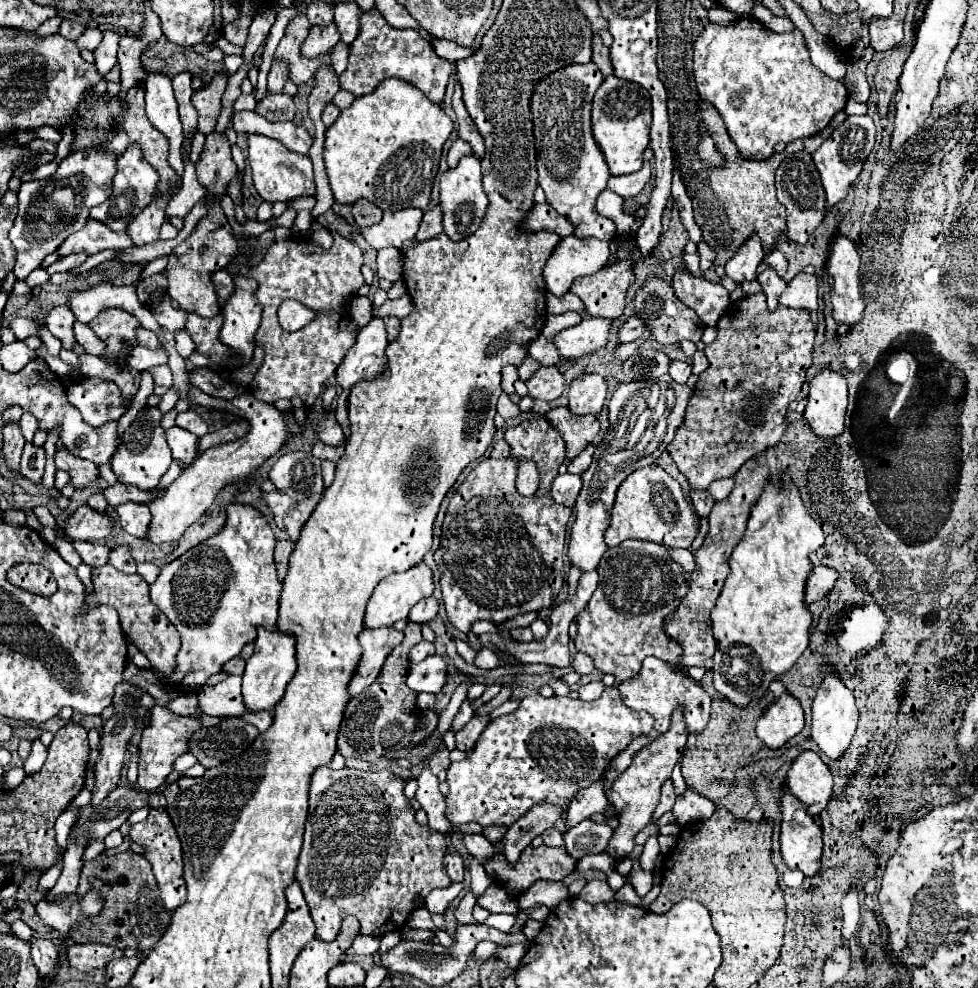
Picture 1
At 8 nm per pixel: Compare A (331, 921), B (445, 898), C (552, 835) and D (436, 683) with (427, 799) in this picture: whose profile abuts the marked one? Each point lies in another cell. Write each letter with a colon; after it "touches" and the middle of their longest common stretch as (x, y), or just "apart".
A: touches (435, 829)
B: apart
C: apart
D: apart

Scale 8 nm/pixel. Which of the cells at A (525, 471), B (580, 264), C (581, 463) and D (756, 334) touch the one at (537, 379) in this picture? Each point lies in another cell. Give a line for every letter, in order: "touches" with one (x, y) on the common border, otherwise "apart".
A: apart
B: apart
C: apart
D: apart

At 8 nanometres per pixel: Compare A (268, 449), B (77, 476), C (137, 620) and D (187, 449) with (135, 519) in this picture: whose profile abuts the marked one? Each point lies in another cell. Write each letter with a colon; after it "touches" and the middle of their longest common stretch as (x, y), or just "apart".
A: touches (149, 522)
B: apart
C: apart
D: apart

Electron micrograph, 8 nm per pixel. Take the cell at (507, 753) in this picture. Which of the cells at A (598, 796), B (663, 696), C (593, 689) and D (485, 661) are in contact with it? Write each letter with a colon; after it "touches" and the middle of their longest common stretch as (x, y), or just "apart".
A: touches (585, 787)
B: touches (636, 710)
C: touches (594, 699)
D: apart

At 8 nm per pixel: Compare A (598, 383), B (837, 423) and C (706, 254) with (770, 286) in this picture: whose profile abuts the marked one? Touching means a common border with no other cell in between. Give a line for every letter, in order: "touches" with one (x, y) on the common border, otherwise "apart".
A: apart
B: apart
C: apart

